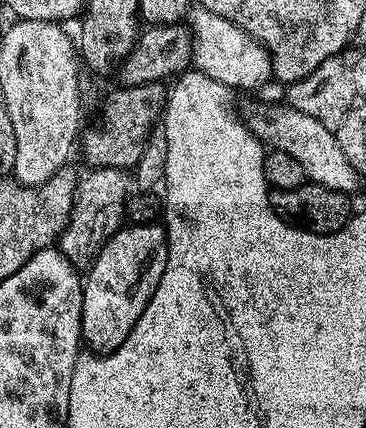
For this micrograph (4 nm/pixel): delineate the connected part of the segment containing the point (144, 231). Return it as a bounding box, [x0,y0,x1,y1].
[81,224,167,354]

